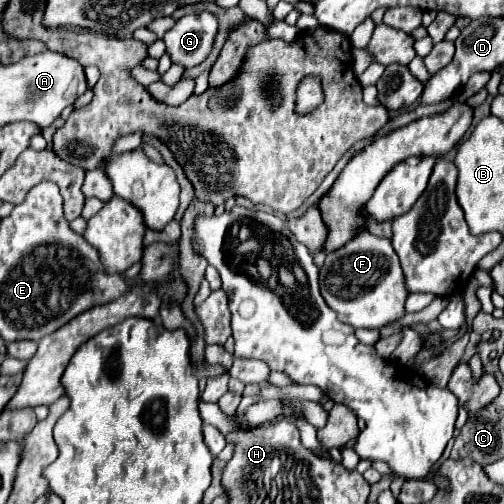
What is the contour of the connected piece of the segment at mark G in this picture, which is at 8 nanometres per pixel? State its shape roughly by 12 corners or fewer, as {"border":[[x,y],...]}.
{"border":[[216,15],[178,19],[162,41],[172,63],[190,69],[210,55]]}

